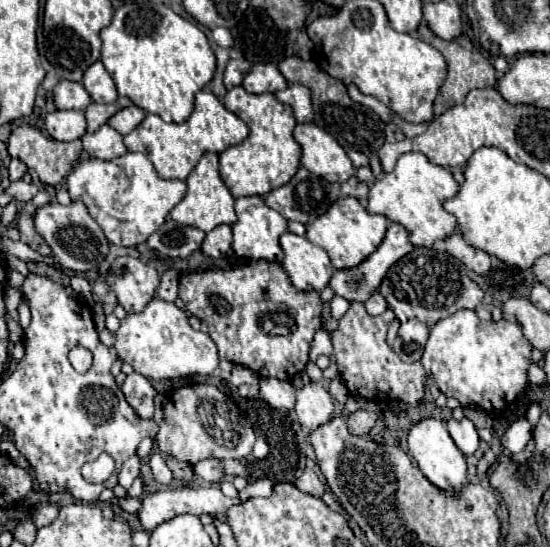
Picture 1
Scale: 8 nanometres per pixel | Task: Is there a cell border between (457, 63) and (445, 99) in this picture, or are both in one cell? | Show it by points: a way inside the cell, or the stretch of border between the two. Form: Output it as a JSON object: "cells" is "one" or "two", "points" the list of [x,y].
{"cells":"one","points":[[458,81]]}

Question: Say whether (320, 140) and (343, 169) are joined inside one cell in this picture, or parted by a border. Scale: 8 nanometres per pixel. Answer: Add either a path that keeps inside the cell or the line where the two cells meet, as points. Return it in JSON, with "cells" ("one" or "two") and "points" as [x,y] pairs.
{"cells":"one","points":[[336,150]]}

